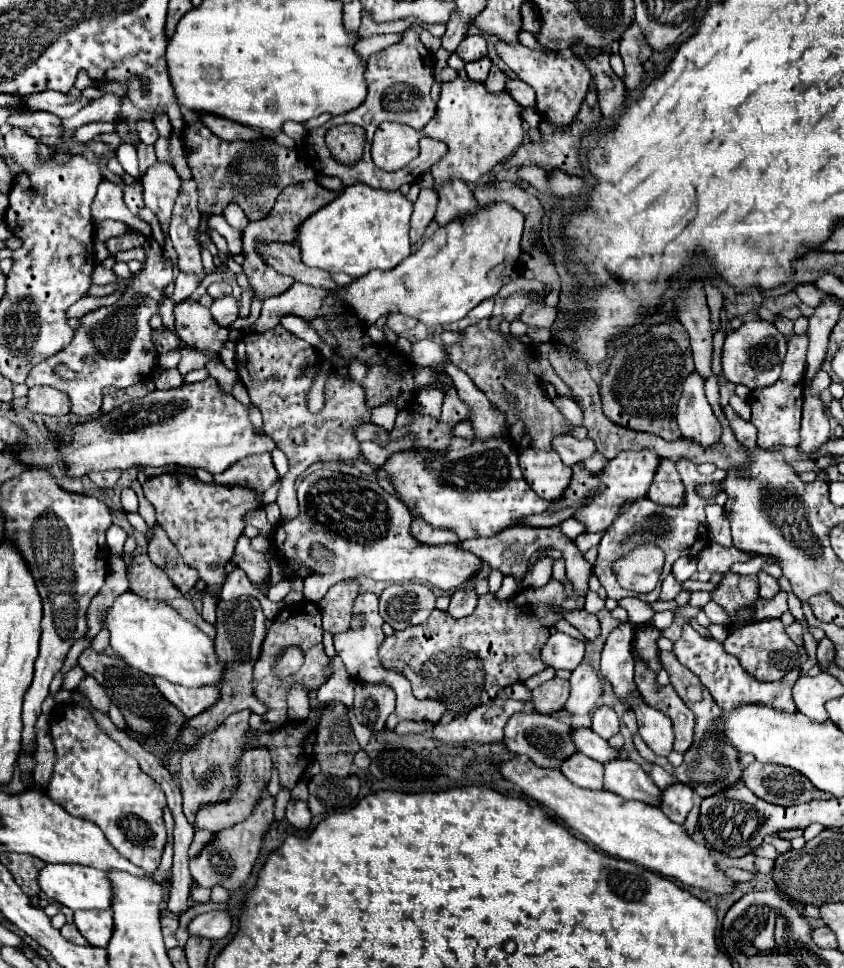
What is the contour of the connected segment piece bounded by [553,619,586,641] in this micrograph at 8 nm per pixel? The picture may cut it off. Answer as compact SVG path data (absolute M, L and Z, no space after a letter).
M565 619L559 620L554 624L553 628L555 628L558 632L566 633L578 640L585 641L585 637L580 634L580 632L574 628L570 623L568 623Z

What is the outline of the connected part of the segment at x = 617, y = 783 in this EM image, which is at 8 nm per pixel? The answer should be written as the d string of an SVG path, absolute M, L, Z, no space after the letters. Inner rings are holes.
M632 760L604 762L604 790L610 790L626 800L660 804L660 788L646 776L640 764Z

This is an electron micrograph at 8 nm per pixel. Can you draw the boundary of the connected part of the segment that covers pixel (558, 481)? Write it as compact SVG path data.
M526 448L520 452L520 468L528 486L544 500L556 500L568 486L572 470L554 450Z

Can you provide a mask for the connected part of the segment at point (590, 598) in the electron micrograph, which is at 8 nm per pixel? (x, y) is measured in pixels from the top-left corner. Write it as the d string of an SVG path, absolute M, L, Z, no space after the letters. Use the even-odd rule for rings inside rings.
M588 592L588 596L586 596L586 606L584 606L584 610L588 610L588 612L592 612L592 614L596 614L596 612L600 612L602 608L604 608L604 600L596 594L596 592Z

